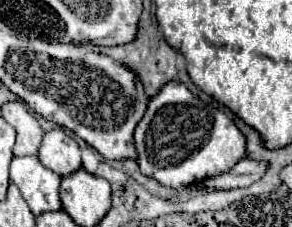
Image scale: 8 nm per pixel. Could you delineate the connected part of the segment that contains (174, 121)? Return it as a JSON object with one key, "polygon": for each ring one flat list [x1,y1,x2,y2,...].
{"polygon":[[169,81,151,97,145,117,135,129,137,163,141,173,157,179,165,187,187,187,229,171,245,157,245,135,227,113,195,97,181,81]]}

